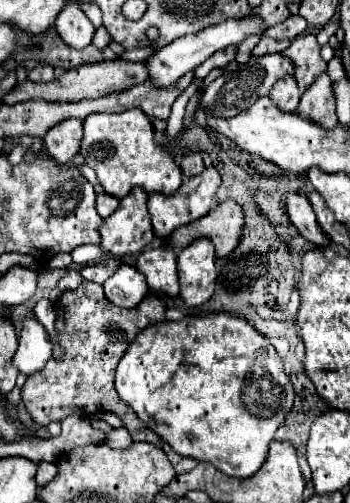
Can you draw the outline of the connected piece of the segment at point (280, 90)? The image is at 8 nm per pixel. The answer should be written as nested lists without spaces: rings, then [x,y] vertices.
[[[286,76],[280,82],[274,84],[274,88],[270,90],[270,98],[272,102],[278,106],[278,110],[282,112],[296,112],[298,102],[300,102],[300,88],[294,82],[294,76]]]

